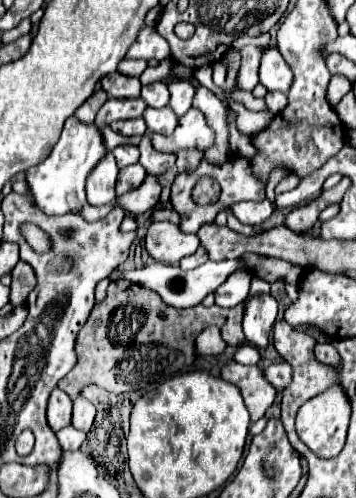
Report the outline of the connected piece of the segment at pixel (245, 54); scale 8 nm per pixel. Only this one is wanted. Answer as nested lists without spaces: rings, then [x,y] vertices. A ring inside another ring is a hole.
[[[246,46],[240,48],[240,70],[236,78],[236,86],[240,90],[252,90],[258,84],[258,66],[260,66],[260,56],[262,52],[256,46]]]

